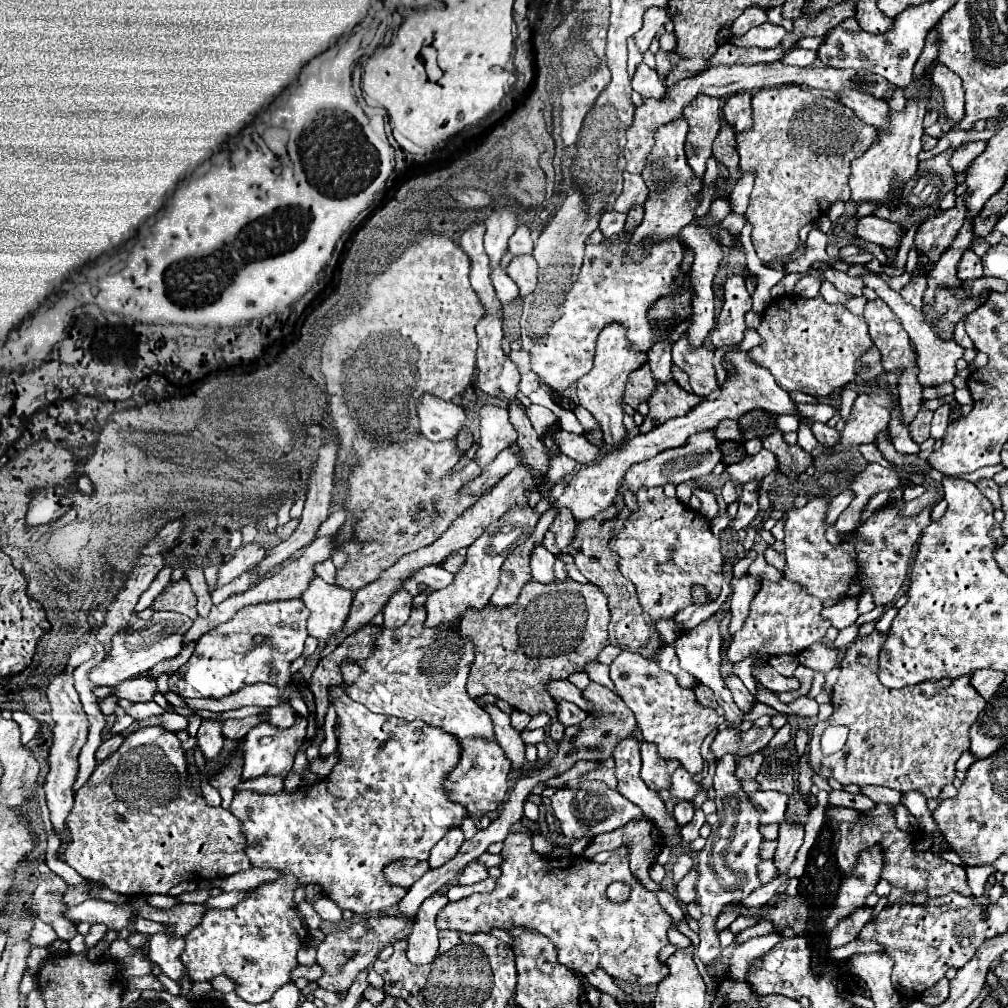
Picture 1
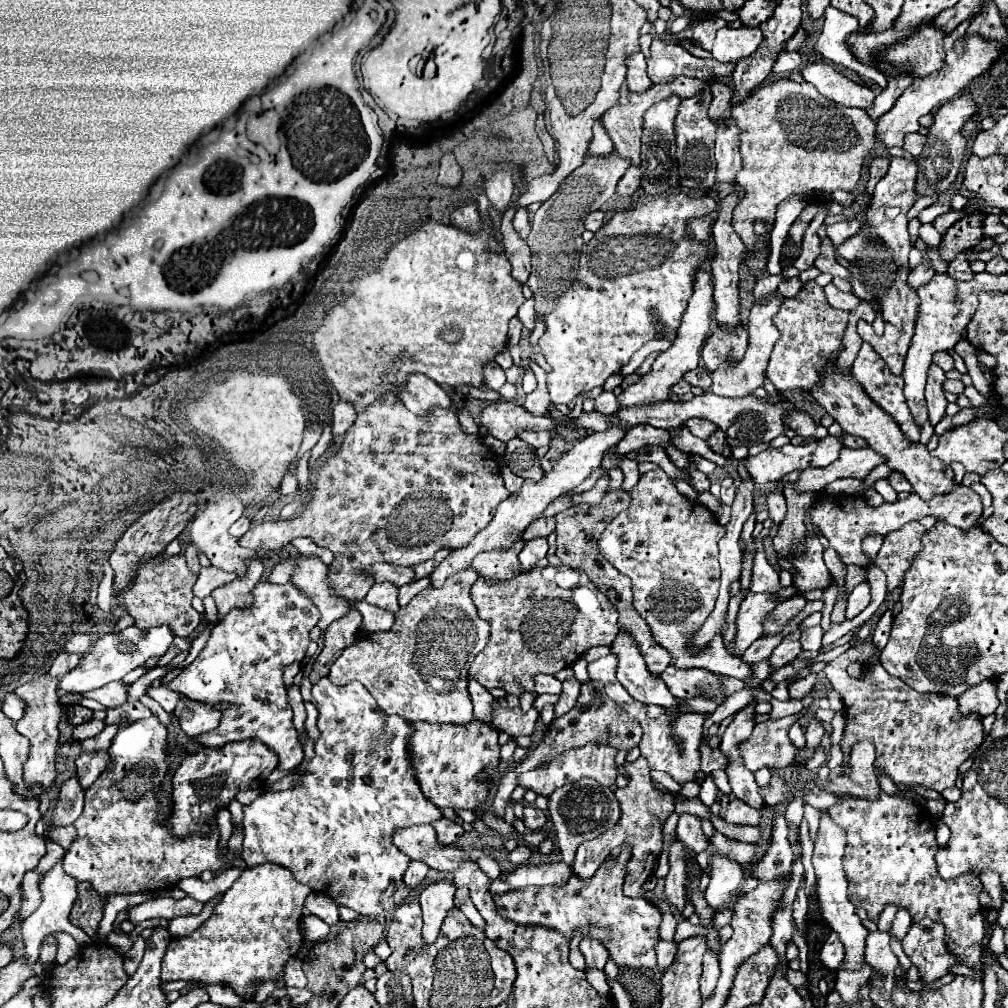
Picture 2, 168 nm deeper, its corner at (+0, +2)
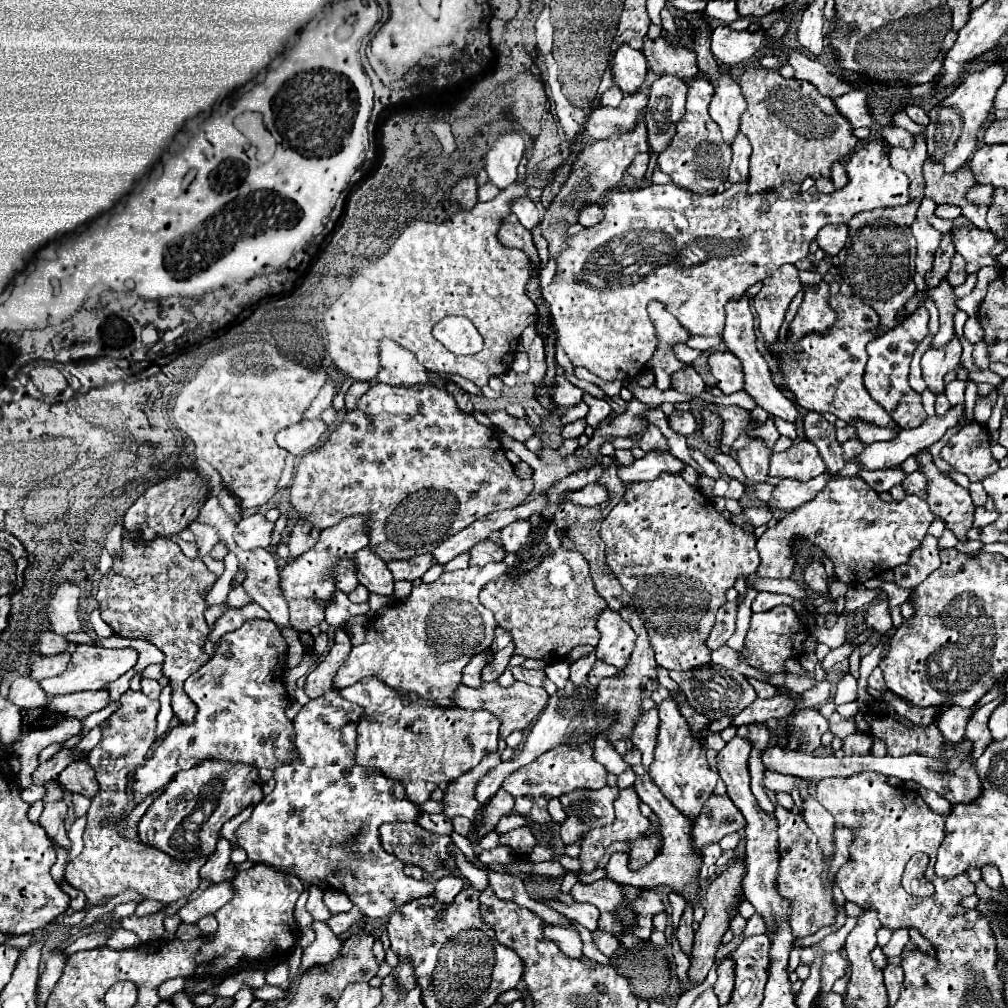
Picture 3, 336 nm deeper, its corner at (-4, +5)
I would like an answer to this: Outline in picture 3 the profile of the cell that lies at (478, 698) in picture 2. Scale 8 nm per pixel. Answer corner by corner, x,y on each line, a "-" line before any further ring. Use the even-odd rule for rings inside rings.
487,649
487,651
483,651
483,653
477,653
477,655
463,667
463,683
465,683
465,685
477,687
477,685
483,683
483,679
481,679
481,669
485,667
489,653
491,653
491,649

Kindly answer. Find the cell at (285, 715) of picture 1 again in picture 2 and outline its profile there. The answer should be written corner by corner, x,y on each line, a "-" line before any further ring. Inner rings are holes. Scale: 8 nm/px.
257,582
257,588
253,588
253,604
243,610
233,608
219,620
199,656
167,682
169,690
177,690
197,702
207,702
207,692
231,692
229,696
223,696
231,706
223,710
217,730
209,732
209,736
199,736
195,742
203,746
225,746
225,742
259,738
277,752
279,770
299,766
303,748
293,726
293,710
287,702
283,670
289,664
303,660
309,644
309,630
317,620
317,608
303,592
293,588
293,584

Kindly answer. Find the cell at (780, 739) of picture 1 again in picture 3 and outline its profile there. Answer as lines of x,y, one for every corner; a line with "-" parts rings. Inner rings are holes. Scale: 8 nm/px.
775,807
775,817
779,823
777,835
779,835
779,873
777,873
777,893
791,903
791,913
789,913
789,925
793,937
807,937
815,935
819,929
829,927
835,923
835,907
833,907
833,895
829,891
829,885
821,879
825,867
829,867
829,877
833,877
843,863
849,859
849,847
853,843
853,829
845,829
843,825
835,825
833,833
833,853
831,861
825,861
825,853
817,845
817,839
813,831
805,825
805,821
797,815
791,813
789,809

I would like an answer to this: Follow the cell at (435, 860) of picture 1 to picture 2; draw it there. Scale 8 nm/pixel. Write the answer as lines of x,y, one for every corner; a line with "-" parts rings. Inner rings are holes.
447,818
437,820
437,824
433,824
433,828
437,832
437,842
441,842
441,844
449,844
451,846
463,836
461,824
457,824
453,820
447,820

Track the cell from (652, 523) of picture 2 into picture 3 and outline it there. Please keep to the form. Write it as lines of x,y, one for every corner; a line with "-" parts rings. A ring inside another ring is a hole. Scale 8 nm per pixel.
663,473
655,481
625,483
625,495
601,523
599,535
607,545
609,569
633,599
649,633
657,665
669,671
689,671
709,663
711,651
705,647
705,641
715,623
715,613
725,603
725,591
733,587
739,577
747,579
759,567
759,553
755,549
757,537
721,517
713,503
681,475
669,473

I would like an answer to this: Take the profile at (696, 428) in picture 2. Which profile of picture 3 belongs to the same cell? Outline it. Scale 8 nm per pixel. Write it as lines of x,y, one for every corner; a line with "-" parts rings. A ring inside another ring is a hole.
675,409
667,417
667,421
669,421
669,427
679,435
691,435
695,431
695,427
697,427
697,421
689,411
677,411

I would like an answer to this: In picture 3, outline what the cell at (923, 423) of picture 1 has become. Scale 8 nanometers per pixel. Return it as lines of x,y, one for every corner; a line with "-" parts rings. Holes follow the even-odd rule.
941,281
937,289
929,291
929,297
933,297
937,309
939,309
939,331
933,337
933,347
941,347
953,337
953,313
957,311
955,299
953,299
953,287
947,285
947,281

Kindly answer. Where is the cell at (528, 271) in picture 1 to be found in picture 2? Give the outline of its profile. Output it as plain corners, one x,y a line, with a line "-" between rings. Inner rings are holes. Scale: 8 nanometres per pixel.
507,208
503,212
503,222
501,222
501,232
503,232
503,246
505,246
505,256
511,262
511,276
525,284
527,276
531,272
531,252
529,246
517,236
517,232
511,226
515,208

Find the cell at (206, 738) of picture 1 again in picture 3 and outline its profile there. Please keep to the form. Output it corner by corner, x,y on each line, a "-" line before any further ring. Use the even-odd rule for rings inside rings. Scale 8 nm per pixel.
133,531
133,533
123,535
121,551
115,555
111,569
107,571
107,575
103,575
103,579
99,583
99,591
97,591
101,619
113,629
115,635
127,637
127,639
143,639
143,641
155,645
165,655
161,673
163,673
163,677
169,679
171,707
181,723
193,721
193,717
197,713
197,707
183,691
183,675
191,675
191,673
199,671
205,665
205,661
209,661
209,655
203,649
207,635
209,635
209,627
203,619
203,611
207,609
203,593
211,591
215,581
217,581
217,575
213,575
201,559
185,557
183,551
179,549
179,545
173,543
171,539
155,537
151,541
145,541
139,531
137,533

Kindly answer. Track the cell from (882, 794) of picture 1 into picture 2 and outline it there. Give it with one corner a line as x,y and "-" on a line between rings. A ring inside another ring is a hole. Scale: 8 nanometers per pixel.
857,742
851,748
849,764
851,774
843,778
833,778
831,782
817,782
821,790
829,792
843,792
867,800
875,800
881,794
881,786
877,782
877,776
873,772
873,760
875,760
875,748
869,742

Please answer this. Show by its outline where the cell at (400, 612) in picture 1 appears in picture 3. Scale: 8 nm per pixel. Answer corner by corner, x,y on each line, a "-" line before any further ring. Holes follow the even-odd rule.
369,547
357,551
351,559
357,567
357,579
361,585
365,585
371,593
393,595
395,581
383,559
379,559

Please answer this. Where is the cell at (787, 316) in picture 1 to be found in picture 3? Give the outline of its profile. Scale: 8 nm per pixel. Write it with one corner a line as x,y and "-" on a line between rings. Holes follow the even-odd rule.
821,281
817,289
809,289
809,293
805,293
799,311
789,325
789,333
787,333
789,343
799,341
799,337
803,337
805,333
829,331
829,325
833,325
837,315
829,309
827,299
829,299
829,285
825,281

